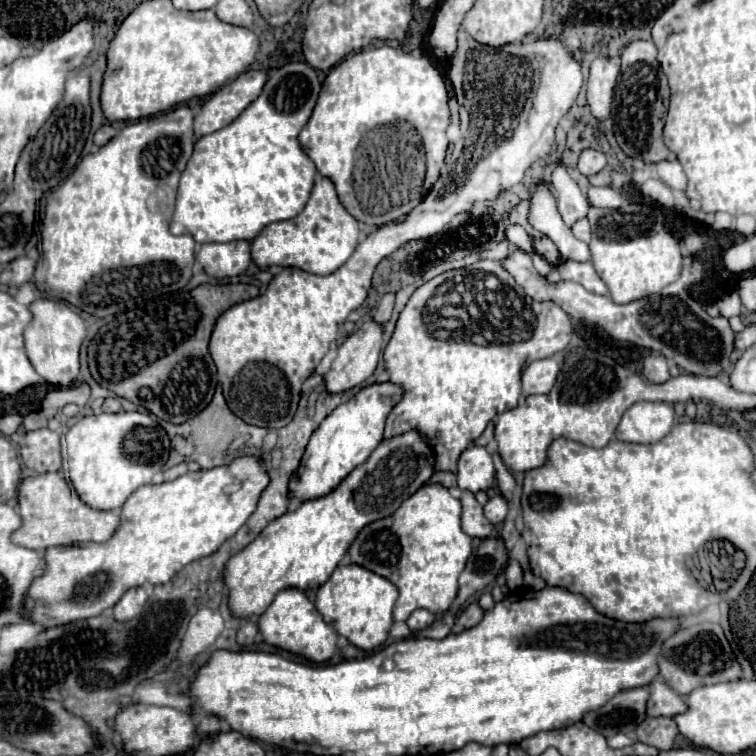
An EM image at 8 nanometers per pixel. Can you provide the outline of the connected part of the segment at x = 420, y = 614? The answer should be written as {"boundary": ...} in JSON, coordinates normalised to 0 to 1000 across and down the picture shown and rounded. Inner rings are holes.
{"boundary":[[[548,807],[545,812],[542,812],[542,817],[537,820],[537,825],[540,825],[540,831],[545,833],[545,836],[556,836],[556,833],[561,833],[561,831],[566,831],[569,825],[574,823],[574,812],[571,810],[566,810],[566,807]]]}

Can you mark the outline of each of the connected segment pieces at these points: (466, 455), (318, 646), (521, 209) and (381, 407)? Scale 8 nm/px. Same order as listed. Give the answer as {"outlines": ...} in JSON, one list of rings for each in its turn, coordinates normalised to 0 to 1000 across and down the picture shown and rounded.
{"outlines":[[[[622,590],[611,598],[606,608],[606,646],[635,651],[646,648],[653,640],[653,614],[643,593],[638,590]]],[[[392,778],[373,780],[362,791],[362,796],[354,802],[354,807],[344,815],[341,831],[344,828],[347,828],[347,844],[352,852],[373,857],[386,865],[397,865],[421,878],[434,876],[444,860],[444,847],[447,847],[444,833],[429,823],[429,817],[421,812],[418,802],[407,794],[407,788]]],[[[698,265],[688,267],[685,272],[680,272],[680,275],[675,278],[675,294],[677,294],[677,296],[688,296],[688,299],[693,299],[698,307],[704,304],[701,296],[698,296]]],[[[492,508],[479,513],[468,526],[450,534],[437,550],[429,553],[423,566],[410,577],[405,598],[399,603],[397,619],[389,624],[381,651],[394,661],[415,661],[431,656],[444,646],[471,616],[487,608],[492,595],[505,585],[508,558],[521,534],[532,526],[532,516],[524,508]]]]}

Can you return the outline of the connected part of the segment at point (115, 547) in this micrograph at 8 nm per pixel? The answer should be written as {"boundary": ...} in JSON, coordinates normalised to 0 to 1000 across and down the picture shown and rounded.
{"boundary":[[[325,603],[312,606],[302,616],[246,624],[243,630],[228,638],[185,643],[161,667],[159,698],[143,717],[95,720],[85,725],[63,725],[63,730],[58,730],[61,757],[58,762],[42,767],[42,778],[37,778],[37,804],[42,804],[42,815],[37,815],[40,823],[53,825],[61,833],[87,828],[98,820],[135,812],[140,804],[148,804],[167,780],[177,775],[220,772],[246,746],[283,733],[296,714],[307,712],[315,704],[315,698],[328,688],[328,683],[339,675],[341,659],[352,640],[354,627],[349,624],[347,614],[336,603]]]}

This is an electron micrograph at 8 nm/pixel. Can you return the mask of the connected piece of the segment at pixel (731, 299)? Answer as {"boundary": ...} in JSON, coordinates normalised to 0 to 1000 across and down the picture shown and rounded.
{"boundary":[[[966,386],[960,389],[958,394],[950,397],[950,405],[952,405],[952,413],[958,421],[966,421],[966,418],[974,418],[979,415],[979,407],[981,407],[981,399],[979,399],[979,392],[974,386]]]}

